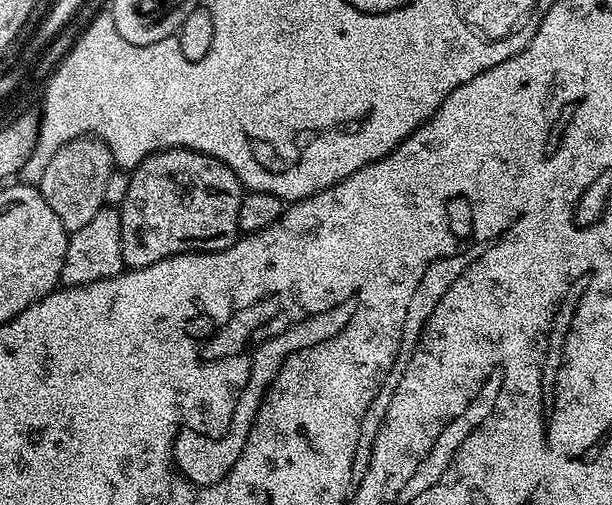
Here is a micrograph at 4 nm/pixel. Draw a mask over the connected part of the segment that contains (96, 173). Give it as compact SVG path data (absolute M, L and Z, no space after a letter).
M80 136L77 140L66 142L52 155L50 162L44 168L38 187L42 198L46 198L46 206L50 206L54 214L58 214L58 222L62 222L68 233L82 230L82 226L86 226L86 222L90 222L90 218L94 218L94 214L98 214L98 210L105 207L106 182L112 171L114 165L110 150L95 136Z

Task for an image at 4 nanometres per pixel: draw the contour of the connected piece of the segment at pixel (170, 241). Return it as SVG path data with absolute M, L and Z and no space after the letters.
M167 148L146 157L137 168L131 169L130 187L126 198L118 205L122 218L122 262L125 269L154 266L162 258L183 252L217 252L236 243L241 235L238 226L238 206L242 206L245 187L240 179L218 158L189 148Z

